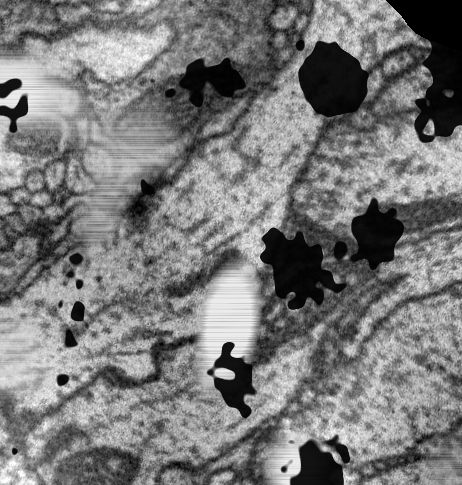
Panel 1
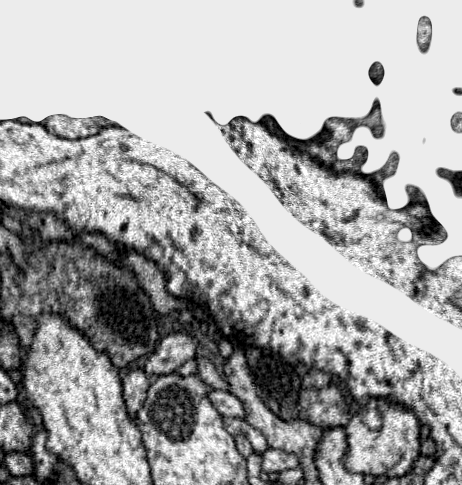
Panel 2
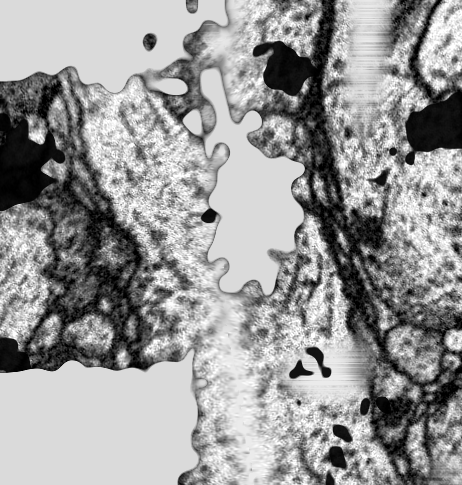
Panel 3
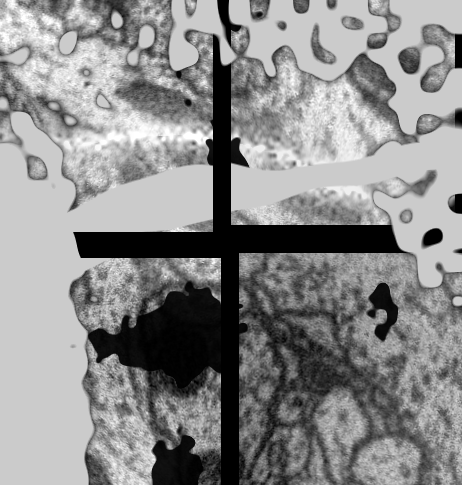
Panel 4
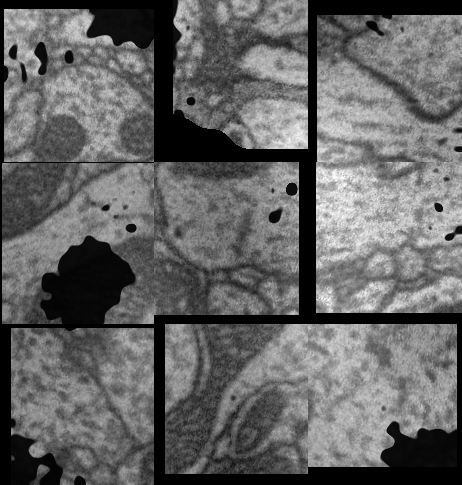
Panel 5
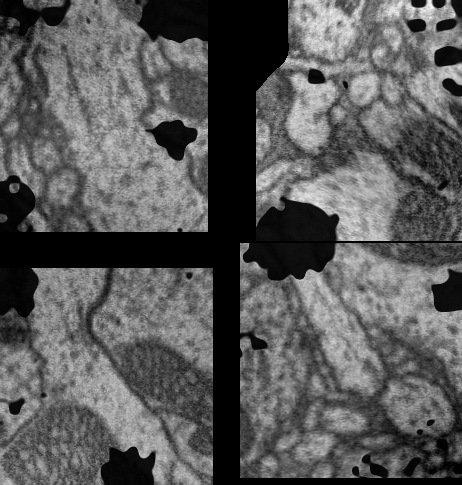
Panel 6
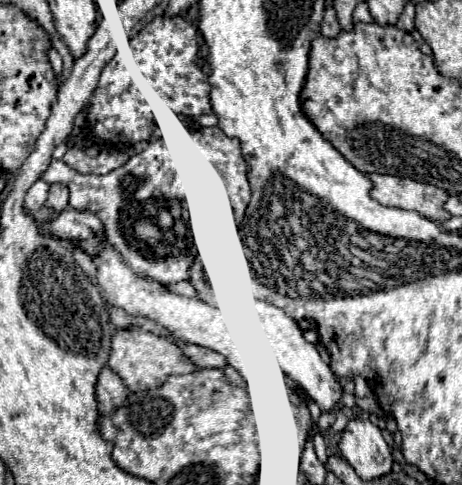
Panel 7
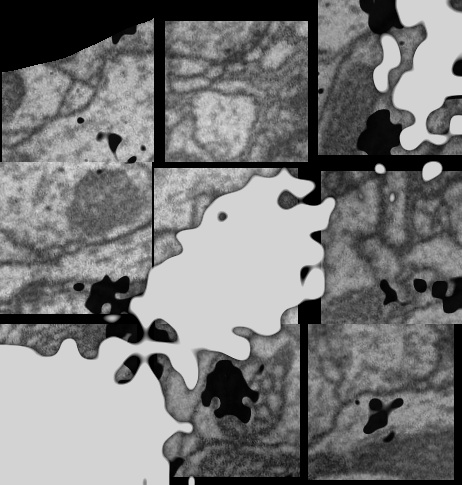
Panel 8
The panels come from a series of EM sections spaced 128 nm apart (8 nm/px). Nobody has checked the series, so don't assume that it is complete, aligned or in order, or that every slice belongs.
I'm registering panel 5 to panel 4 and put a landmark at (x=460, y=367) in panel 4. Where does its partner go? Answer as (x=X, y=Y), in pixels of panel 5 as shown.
(x=397, y=370)

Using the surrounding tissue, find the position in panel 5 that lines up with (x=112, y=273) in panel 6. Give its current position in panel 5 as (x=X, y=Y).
(x=392, y=68)

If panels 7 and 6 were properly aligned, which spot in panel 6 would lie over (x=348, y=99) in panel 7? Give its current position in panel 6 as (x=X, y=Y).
(x=143, y=326)

